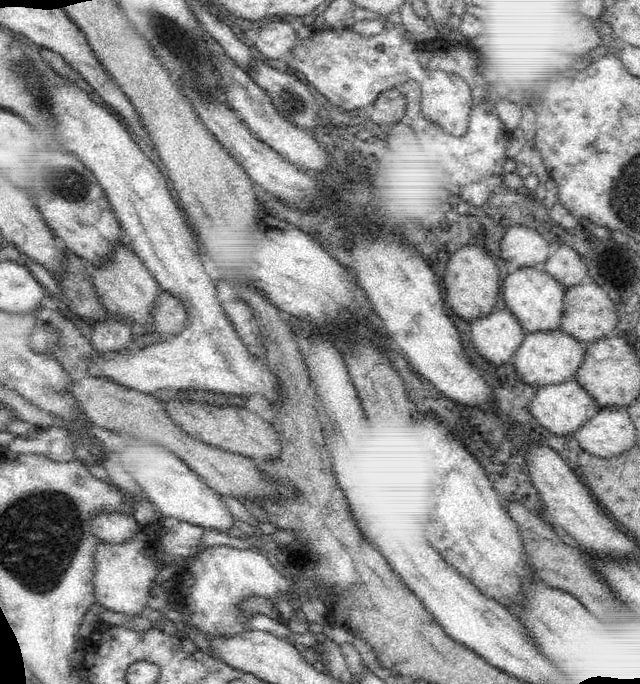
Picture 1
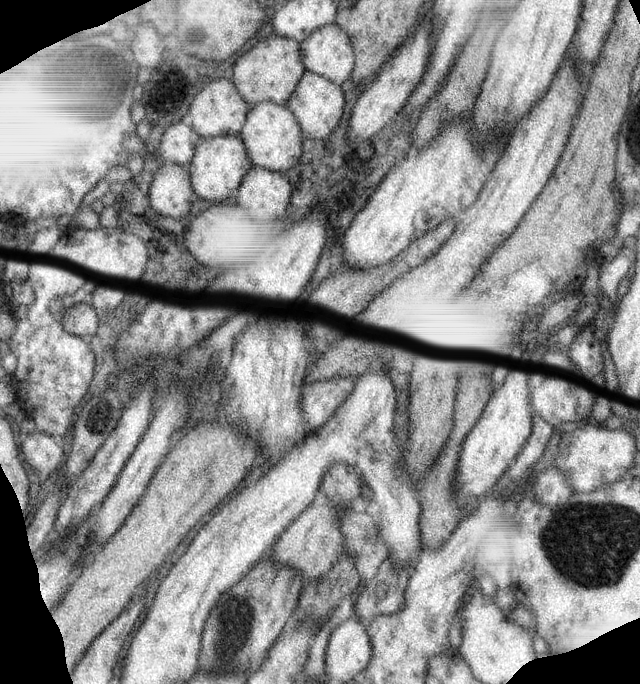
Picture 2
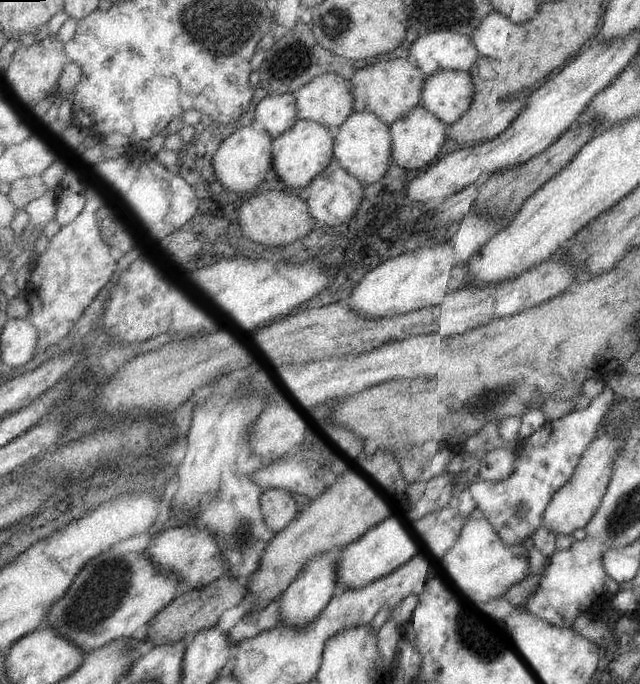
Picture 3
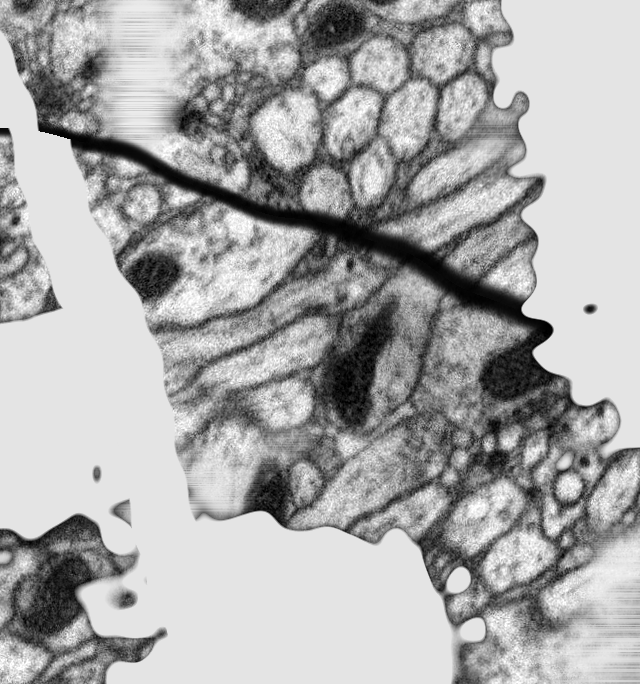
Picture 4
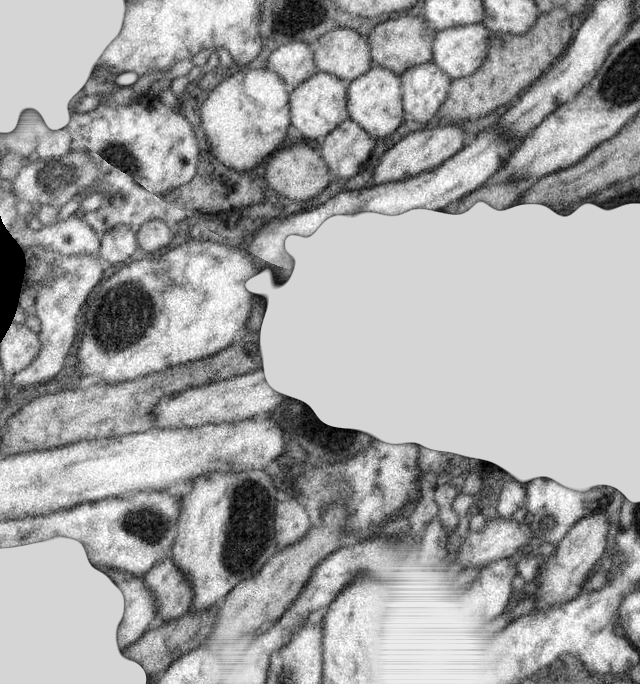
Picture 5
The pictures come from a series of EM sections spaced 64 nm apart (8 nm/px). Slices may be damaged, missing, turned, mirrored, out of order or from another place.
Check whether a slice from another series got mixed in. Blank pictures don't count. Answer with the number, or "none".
none

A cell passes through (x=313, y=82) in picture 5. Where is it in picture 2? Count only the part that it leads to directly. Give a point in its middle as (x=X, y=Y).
(x=220, y=164)

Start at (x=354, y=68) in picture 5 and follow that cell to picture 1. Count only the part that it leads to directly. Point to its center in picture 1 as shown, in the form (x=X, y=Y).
(x=589, y=318)

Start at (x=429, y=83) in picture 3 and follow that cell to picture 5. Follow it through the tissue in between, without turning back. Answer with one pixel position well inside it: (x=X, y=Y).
(x=459, y=51)

